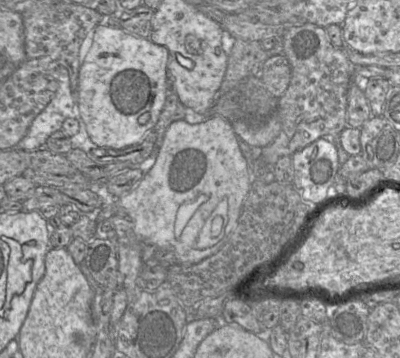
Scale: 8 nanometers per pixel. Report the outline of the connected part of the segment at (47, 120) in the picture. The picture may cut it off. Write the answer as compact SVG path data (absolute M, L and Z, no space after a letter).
M59 67L59 86L54 98L34 119L27 134L19 142L20 149L36 151L45 147L47 139L62 129L63 122L75 117L75 107L68 71Z

